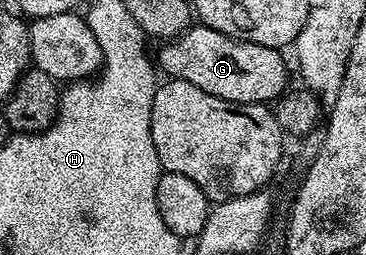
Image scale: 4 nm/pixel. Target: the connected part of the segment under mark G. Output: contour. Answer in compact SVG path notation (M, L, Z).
M192 25L175 41L165 42L161 47L164 48L158 67L163 74L165 71L165 76L190 81L190 85L198 85L198 89L222 101L268 105L279 99L289 86L288 67L277 48L235 40L226 33L218 33L218 29Z

